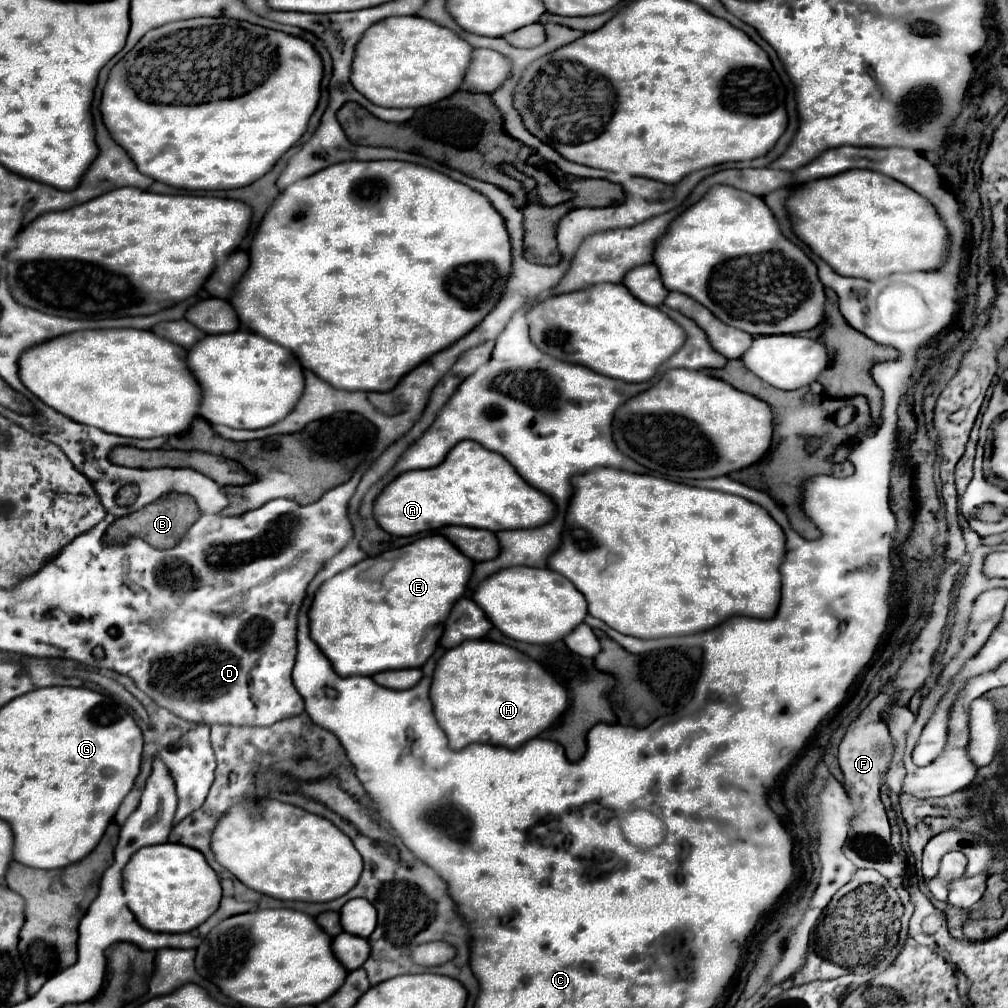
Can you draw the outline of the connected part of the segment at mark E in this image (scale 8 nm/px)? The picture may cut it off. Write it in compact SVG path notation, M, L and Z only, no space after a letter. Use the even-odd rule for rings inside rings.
M435 534L435 536L425 536L425 538L419 538L403 548L397 548L397 550L389 550L389 552L383 552L379 556L373 556L373 558L367 558L351 568L347 568L345 572L339 572L337 576L333 576L331 580L323 582L321 588L317 590L315 594L315 600L313 600L313 606L309 610L309 618L311 618L311 638L313 642L321 648L321 652L331 660L335 672L339 676L373 676L375 672L385 672L385 670L395 670L395 668L421 668L431 656L433 652L437 650L439 646L439 640L443 636L443 628L445 626L445 620L447 616L451 614L451 608L455 606L455 602L459 598L465 596L467 592L467 584L471 580L471 572L473 572L473 566L475 562L473 560L467 560L467 556L463 556L463 552L459 552L455 548L455 544L451 544L451 540L447 540L445 536L441 534Z

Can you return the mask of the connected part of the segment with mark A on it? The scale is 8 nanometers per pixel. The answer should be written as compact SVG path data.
M473 440L459 442L437 468L397 476L375 500L375 520L395 536L413 536L445 526L471 526L491 532L525 530L549 524L555 514L557 508L549 496L531 488L503 456Z

